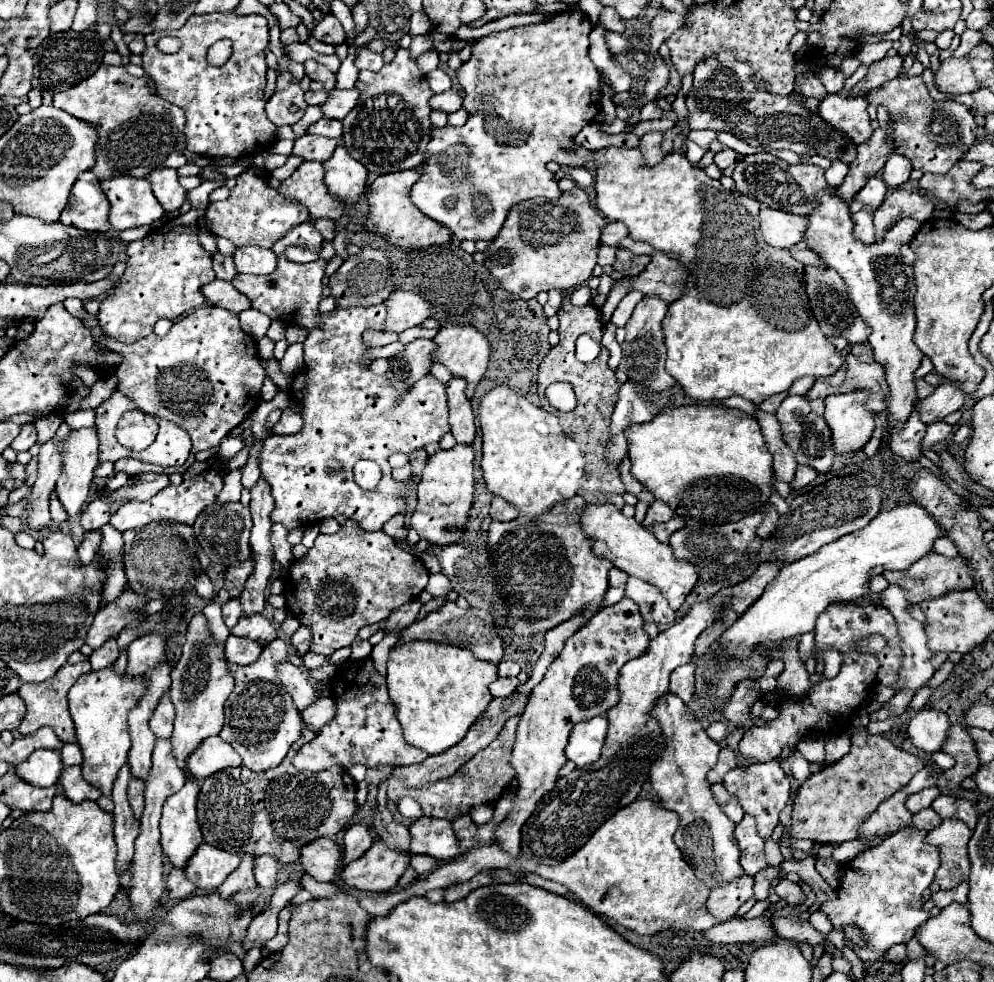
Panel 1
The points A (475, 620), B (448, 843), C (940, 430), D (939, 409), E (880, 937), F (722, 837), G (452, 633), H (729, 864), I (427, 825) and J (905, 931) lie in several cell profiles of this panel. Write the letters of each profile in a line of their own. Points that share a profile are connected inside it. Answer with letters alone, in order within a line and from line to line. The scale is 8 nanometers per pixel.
A G
B I
C
D
E J
F H

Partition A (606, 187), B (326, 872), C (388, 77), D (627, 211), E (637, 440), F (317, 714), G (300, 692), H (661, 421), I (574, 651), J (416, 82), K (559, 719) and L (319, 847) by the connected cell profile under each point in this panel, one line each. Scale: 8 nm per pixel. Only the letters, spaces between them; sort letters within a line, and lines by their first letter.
A D
B L
C J
E H
F
G
I K

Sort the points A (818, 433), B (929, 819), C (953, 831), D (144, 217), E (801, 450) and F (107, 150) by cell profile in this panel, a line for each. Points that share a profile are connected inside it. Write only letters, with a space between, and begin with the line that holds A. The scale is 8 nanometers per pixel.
A E
B
C
D
F

